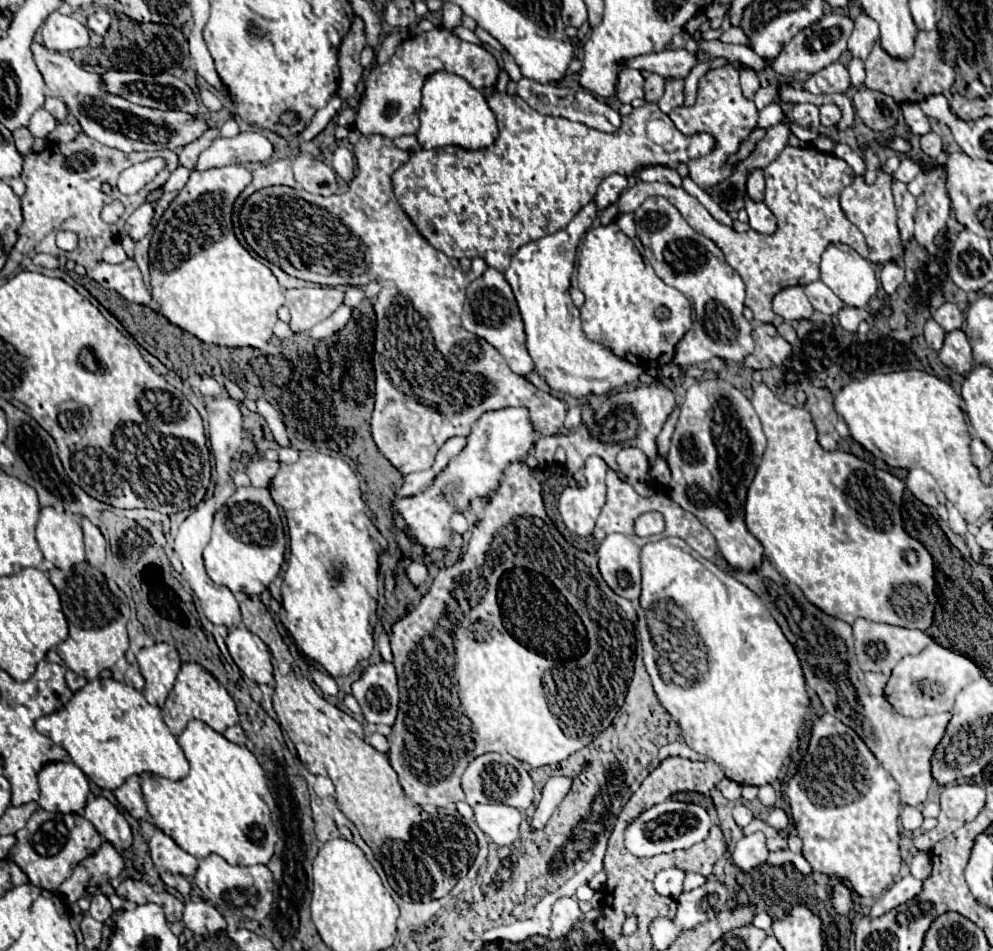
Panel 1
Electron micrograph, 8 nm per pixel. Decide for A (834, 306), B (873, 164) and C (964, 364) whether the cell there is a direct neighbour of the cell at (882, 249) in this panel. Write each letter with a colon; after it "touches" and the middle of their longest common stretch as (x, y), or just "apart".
A: apart
B: touches (872, 182)
C: apart

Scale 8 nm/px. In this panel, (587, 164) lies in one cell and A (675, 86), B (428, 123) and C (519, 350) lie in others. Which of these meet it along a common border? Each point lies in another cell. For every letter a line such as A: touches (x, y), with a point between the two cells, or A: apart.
A: touches (661, 109)
B: touches (471, 149)
C: touches (494, 268)

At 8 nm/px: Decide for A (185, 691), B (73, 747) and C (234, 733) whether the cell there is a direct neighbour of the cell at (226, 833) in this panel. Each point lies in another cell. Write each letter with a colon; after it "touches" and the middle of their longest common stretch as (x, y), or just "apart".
A: touches (203, 722)
B: touches (166, 776)
C: touches (231, 740)

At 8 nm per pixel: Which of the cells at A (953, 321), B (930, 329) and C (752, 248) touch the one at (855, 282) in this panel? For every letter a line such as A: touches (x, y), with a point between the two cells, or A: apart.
A: apart
B: apart
C: touches (838, 242)

